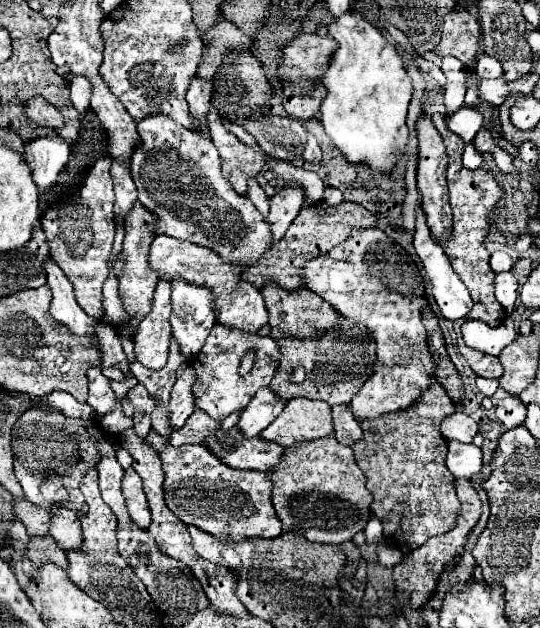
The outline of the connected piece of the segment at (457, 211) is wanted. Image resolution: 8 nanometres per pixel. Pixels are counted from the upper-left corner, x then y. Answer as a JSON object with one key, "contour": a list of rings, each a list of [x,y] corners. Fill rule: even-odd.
{"contour":[[[435,113],[433,121],[445,141],[445,149],[449,155],[447,185],[449,185],[449,203],[453,209],[453,231],[451,231],[449,239],[441,241],[441,247],[445,249],[445,255],[449,257],[455,273],[467,285],[467,289],[475,301],[467,319],[481,319],[481,321],[489,323],[491,327],[495,327],[495,325],[499,325],[499,321],[505,319],[507,313],[505,313],[503,305],[495,299],[495,273],[489,267],[489,251],[485,249],[485,241],[489,235],[487,227],[491,227],[493,209],[495,209],[497,201],[503,197],[503,189],[497,185],[497,181],[493,179],[493,175],[489,171],[483,171],[483,169],[469,171],[461,165],[463,139],[457,133],[449,131],[449,127],[445,123],[445,115]]]}

